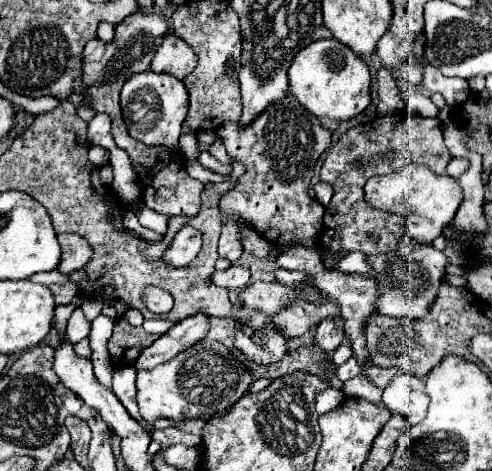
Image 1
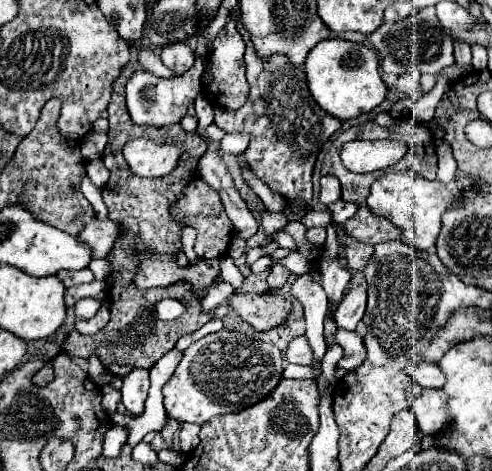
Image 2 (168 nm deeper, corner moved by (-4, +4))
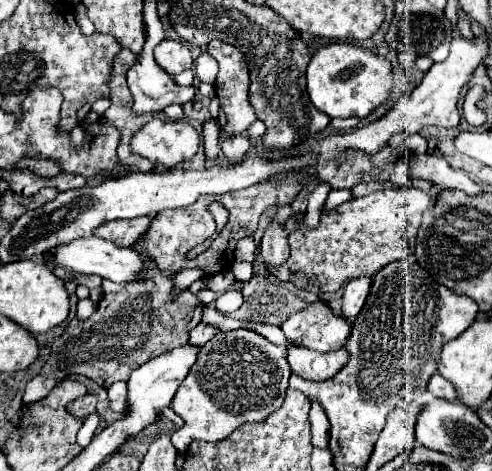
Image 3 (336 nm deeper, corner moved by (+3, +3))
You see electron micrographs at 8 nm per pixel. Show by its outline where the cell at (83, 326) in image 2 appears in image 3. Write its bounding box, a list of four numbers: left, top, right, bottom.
[76,300,96,320]

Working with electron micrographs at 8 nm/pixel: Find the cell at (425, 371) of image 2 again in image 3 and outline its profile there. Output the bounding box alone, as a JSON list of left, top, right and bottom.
[427,373,456,400]

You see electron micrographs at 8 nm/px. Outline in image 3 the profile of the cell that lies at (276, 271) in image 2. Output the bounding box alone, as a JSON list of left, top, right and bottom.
[260,224,290,268]

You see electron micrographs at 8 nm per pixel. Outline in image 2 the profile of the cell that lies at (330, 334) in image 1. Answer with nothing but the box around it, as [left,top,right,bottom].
[335,285,367,329]

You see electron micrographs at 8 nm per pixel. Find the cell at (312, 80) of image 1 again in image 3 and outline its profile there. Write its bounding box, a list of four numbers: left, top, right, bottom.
[306,44,394,118]

